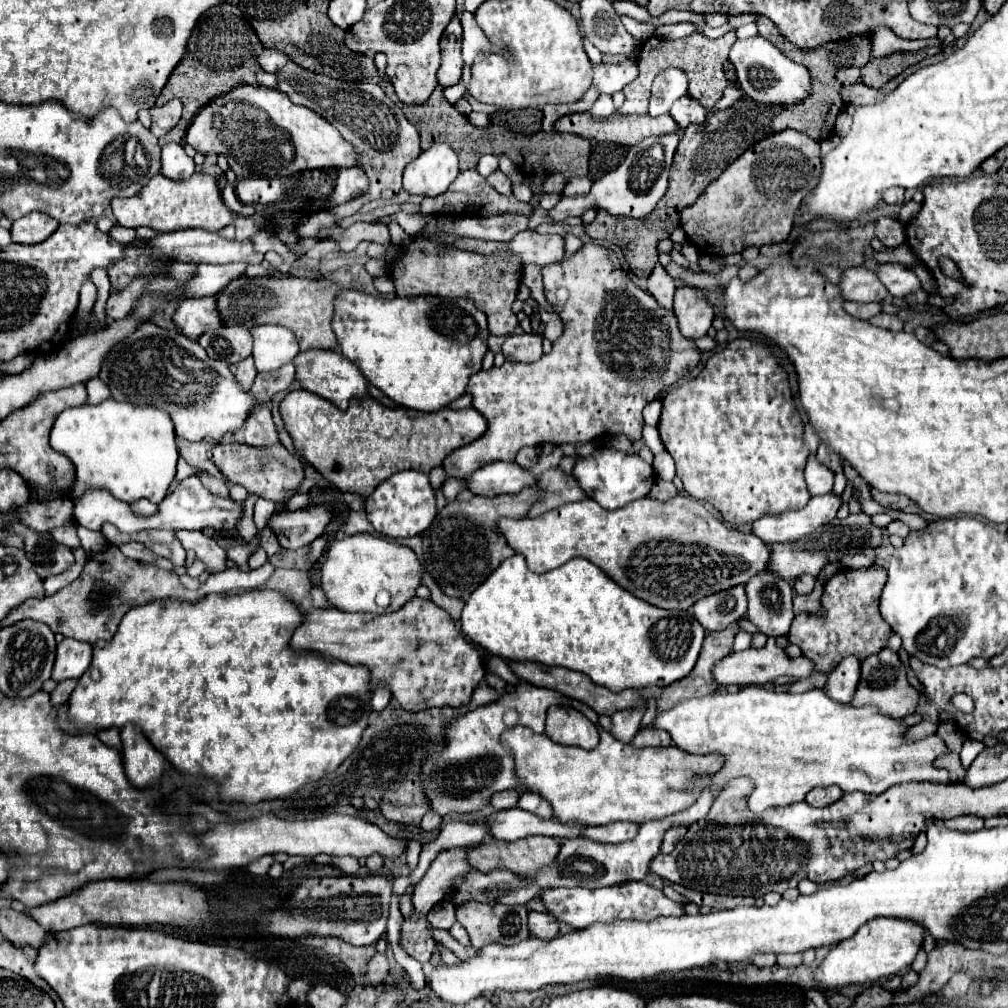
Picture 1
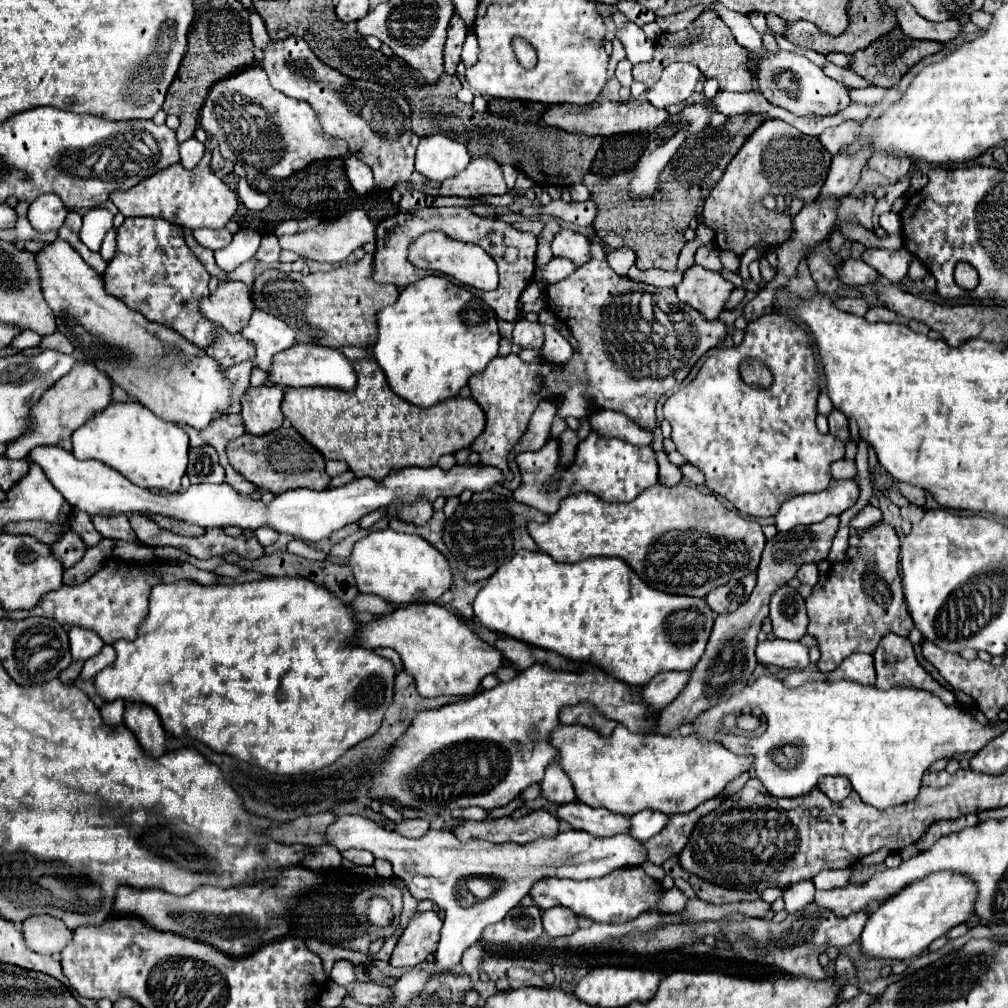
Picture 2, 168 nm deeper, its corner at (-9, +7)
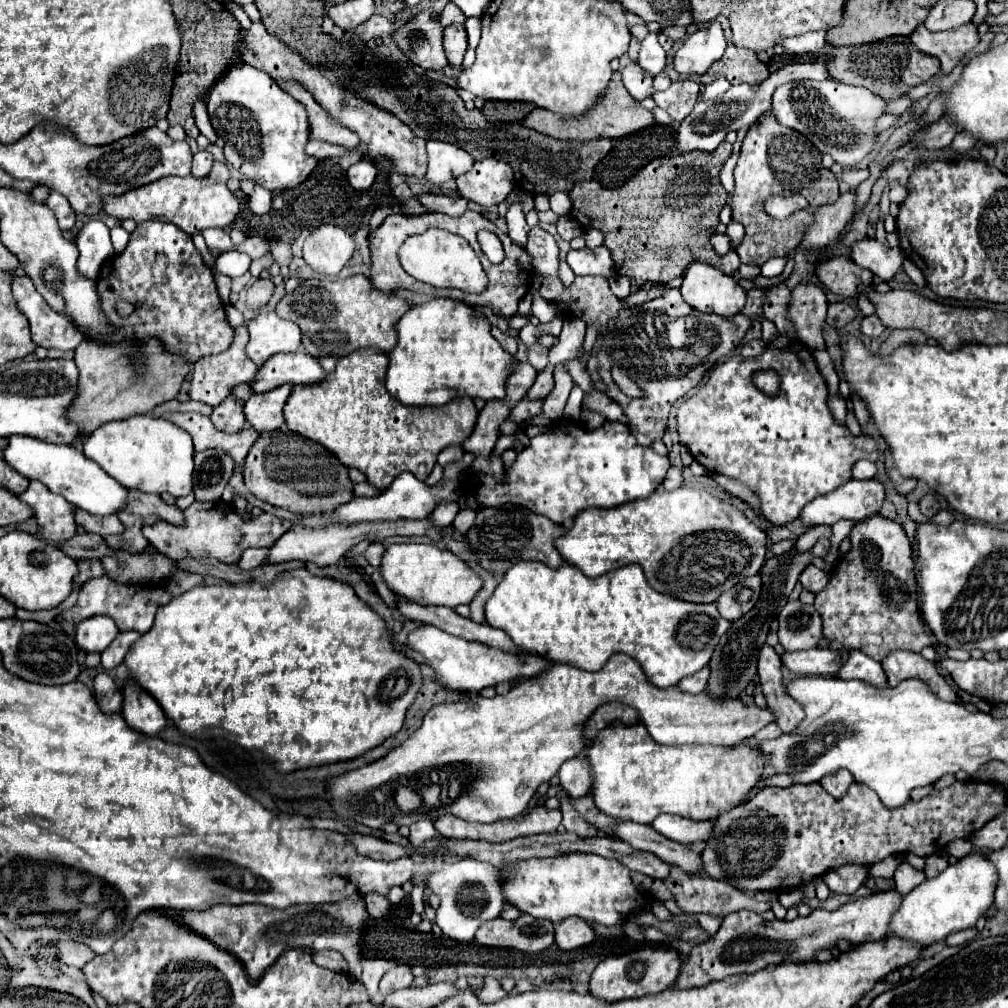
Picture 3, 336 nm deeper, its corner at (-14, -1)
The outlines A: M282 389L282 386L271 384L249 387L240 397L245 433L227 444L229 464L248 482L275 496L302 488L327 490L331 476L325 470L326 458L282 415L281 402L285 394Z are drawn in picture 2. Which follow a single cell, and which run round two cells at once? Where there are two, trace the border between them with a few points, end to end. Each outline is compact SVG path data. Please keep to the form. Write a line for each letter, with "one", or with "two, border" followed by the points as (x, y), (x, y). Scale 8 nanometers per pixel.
A: two, border (285, 419), (278, 427), (261, 435), (245, 433)

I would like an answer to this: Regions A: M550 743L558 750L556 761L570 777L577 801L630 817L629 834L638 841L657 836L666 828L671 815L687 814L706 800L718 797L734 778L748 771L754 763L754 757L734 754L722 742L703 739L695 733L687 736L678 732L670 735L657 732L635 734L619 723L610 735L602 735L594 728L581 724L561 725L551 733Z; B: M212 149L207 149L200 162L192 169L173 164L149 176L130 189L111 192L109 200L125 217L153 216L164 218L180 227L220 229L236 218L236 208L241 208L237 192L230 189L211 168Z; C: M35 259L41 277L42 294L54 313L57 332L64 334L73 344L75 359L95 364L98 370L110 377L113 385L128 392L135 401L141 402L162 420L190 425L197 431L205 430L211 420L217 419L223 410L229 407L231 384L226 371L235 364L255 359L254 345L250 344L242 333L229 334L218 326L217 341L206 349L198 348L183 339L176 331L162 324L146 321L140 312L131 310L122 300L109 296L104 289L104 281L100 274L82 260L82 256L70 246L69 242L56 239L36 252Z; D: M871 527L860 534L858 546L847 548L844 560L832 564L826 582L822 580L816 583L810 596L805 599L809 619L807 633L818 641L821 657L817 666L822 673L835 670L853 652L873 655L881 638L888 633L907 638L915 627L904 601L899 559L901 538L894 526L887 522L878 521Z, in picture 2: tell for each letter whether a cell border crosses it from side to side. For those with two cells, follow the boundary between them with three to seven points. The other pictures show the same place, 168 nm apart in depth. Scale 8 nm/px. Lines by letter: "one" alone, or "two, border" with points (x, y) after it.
A: two, border (630, 817), (635, 812), (646, 808), (662, 811), (668, 817)
B: one
C: two, border (205, 349), (205, 353), (225, 371)
D: one

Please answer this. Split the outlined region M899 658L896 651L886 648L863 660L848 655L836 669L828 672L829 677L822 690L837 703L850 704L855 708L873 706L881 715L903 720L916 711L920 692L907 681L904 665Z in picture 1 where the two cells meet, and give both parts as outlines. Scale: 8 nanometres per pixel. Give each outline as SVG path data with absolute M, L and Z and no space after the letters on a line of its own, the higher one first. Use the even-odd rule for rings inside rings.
M884 648L878 653L860 660L860 680L850 705L855 708L873 706L881 715L903 720L916 711L919 702L918 692L907 681L907 675L896 651Z
M848 655L828 675L822 689L825 695L837 703L850 704L860 680L860 659Z

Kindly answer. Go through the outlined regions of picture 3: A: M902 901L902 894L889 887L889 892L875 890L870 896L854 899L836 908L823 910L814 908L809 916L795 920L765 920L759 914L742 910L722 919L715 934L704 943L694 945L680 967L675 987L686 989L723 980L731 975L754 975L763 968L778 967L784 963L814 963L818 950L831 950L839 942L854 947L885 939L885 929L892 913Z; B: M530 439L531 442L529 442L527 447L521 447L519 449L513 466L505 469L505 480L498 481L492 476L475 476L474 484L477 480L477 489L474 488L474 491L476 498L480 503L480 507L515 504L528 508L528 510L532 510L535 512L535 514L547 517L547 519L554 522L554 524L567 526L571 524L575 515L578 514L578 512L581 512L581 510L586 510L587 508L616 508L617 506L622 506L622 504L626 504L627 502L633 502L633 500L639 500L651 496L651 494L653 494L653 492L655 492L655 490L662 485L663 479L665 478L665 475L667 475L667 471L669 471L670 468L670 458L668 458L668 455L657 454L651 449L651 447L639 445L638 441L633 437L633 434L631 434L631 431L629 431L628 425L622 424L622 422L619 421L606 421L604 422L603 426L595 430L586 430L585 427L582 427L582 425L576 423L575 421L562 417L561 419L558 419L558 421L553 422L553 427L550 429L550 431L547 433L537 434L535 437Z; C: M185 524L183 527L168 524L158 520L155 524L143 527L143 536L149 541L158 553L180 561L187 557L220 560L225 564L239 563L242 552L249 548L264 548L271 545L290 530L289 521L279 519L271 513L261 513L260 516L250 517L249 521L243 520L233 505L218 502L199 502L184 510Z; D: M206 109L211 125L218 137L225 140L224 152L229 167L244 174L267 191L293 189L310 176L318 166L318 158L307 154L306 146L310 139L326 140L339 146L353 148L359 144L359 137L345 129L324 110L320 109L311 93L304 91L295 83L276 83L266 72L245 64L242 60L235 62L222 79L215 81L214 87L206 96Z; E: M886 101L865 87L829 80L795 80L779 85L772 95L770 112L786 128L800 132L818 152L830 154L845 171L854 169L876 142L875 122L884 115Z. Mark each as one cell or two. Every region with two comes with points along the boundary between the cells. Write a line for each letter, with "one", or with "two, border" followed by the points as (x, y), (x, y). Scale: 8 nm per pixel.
A: one
B: one
C: one
D: two, border (278, 83), (280, 87), (290, 93), (306, 109), (311, 138)
E: one

